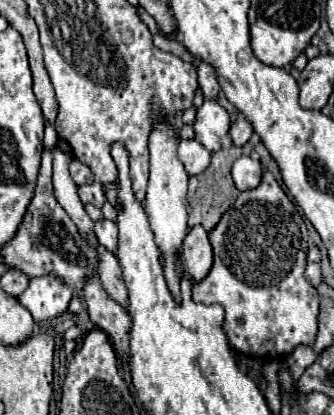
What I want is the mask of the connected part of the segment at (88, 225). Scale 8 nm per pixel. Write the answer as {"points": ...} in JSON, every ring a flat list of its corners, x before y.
{"points":[[59,146,53,148,53,188,55,188,55,198,57,202,65,208,65,212,71,216,71,220,77,224,81,236,91,244,91,246,99,246,97,238,93,236,93,220,89,218,89,214,85,212,79,196,77,196,77,184,71,180,69,176,69,162,71,156,67,152,63,152]]}

